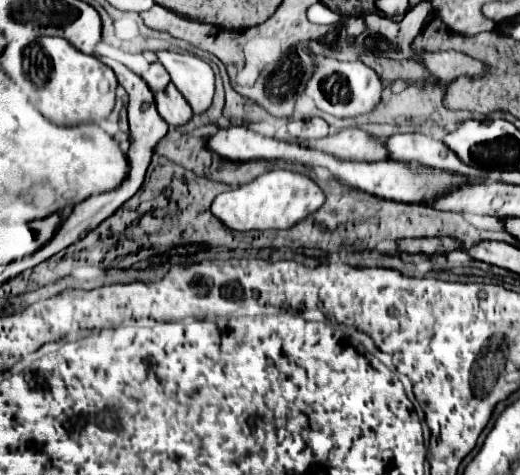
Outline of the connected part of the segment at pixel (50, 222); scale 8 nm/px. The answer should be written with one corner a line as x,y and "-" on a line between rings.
53,213
53,215
49,215
49,217
45,217
45,219
21,223
21,225
31,225
31,229
35,231
35,233
31,233
31,239
35,239
35,251
37,251
37,249
41,249
45,243
51,241
51,237
53,237
53,233
57,231
59,223
61,223
59,213

